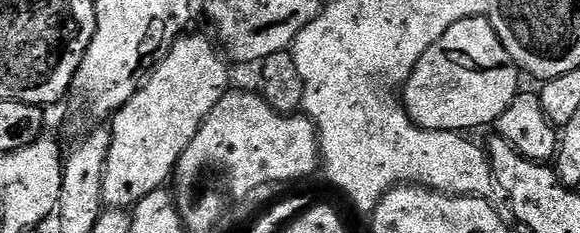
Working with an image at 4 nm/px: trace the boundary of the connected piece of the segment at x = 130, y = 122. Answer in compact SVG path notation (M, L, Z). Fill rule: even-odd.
M187 33L176 39L169 53L147 76L147 81L139 88L139 92L120 111L116 111L110 120L111 144L103 178L103 202L108 208L131 209L147 194L162 188L166 179L168 182L172 178L181 153L187 148L189 141L193 141L205 117L229 90L228 60L221 54L220 48L210 38L207 40L203 35L191 34Z

